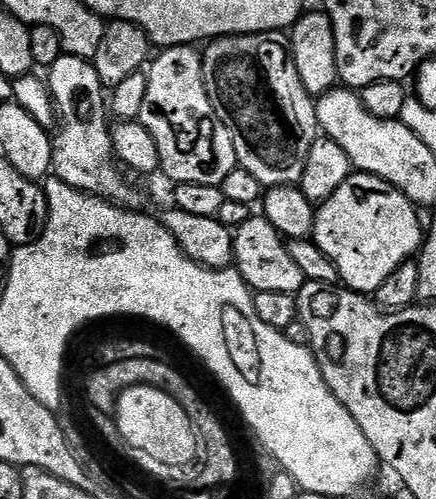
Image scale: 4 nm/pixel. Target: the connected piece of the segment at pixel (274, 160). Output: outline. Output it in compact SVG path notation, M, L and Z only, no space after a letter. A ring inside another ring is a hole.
M257 32L256 34L244 34L243 36L219 36L217 40L209 41L200 53L202 55L204 90L208 92L208 98L212 102L212 110L216 110L216 118L220 118L220 122L224 122L224 130L228 130L228 134L232 134L232 150L236 150L238 167L248 170L248 174L252 174L252 178L256 178L266 188L279 188L289 184L301 185L302 167L306 161L306 154L312 142L318 139L320 129L314 110L315 97L304 90L304 82L300 82L300 74L296 74L294 59L291 58L287 45L283 41L281 44L278 38L273 35Z

